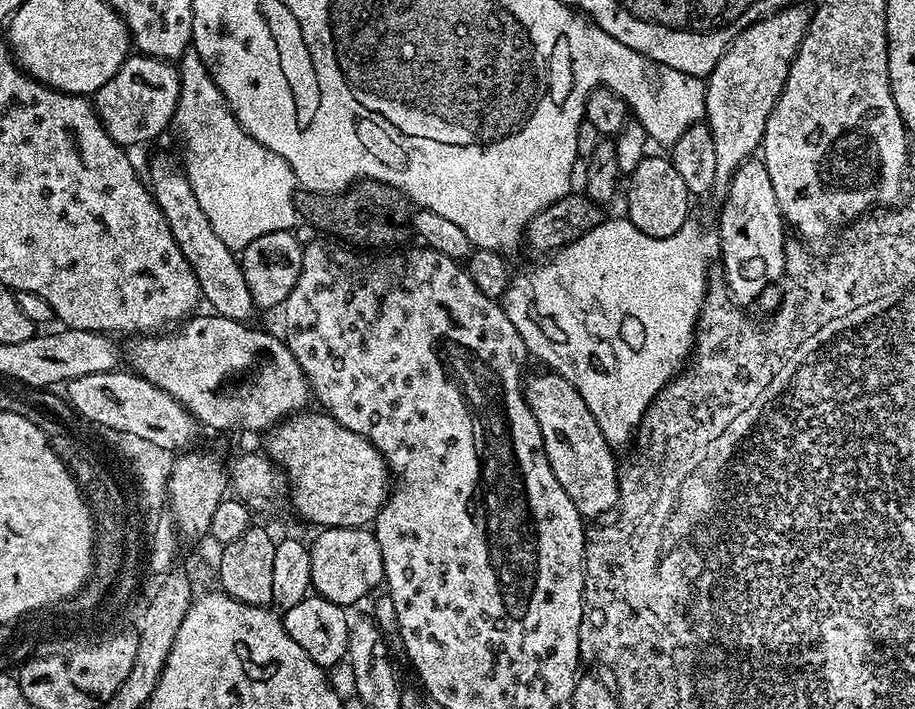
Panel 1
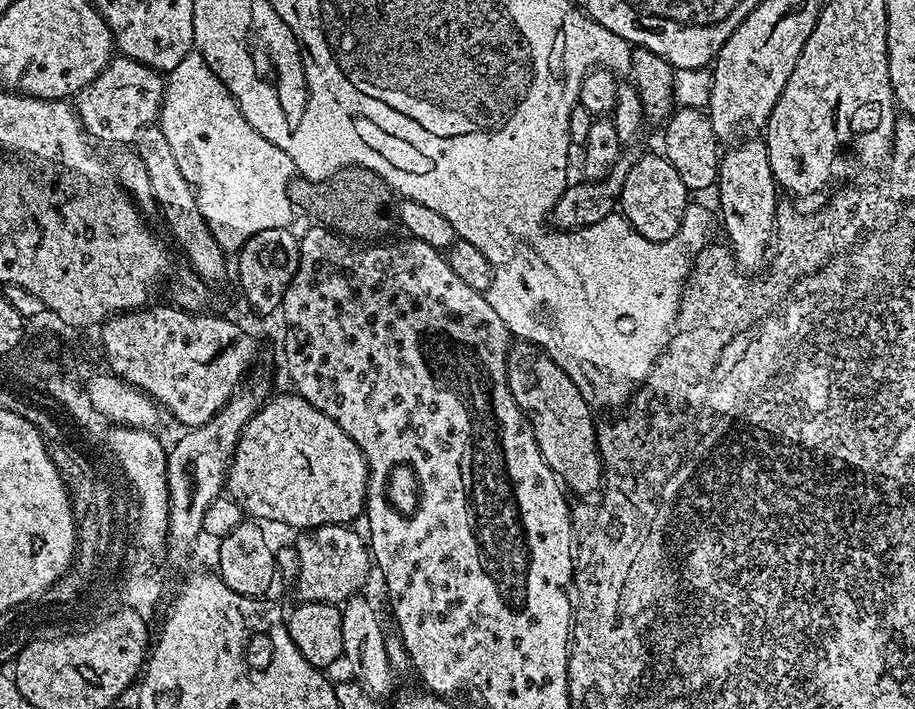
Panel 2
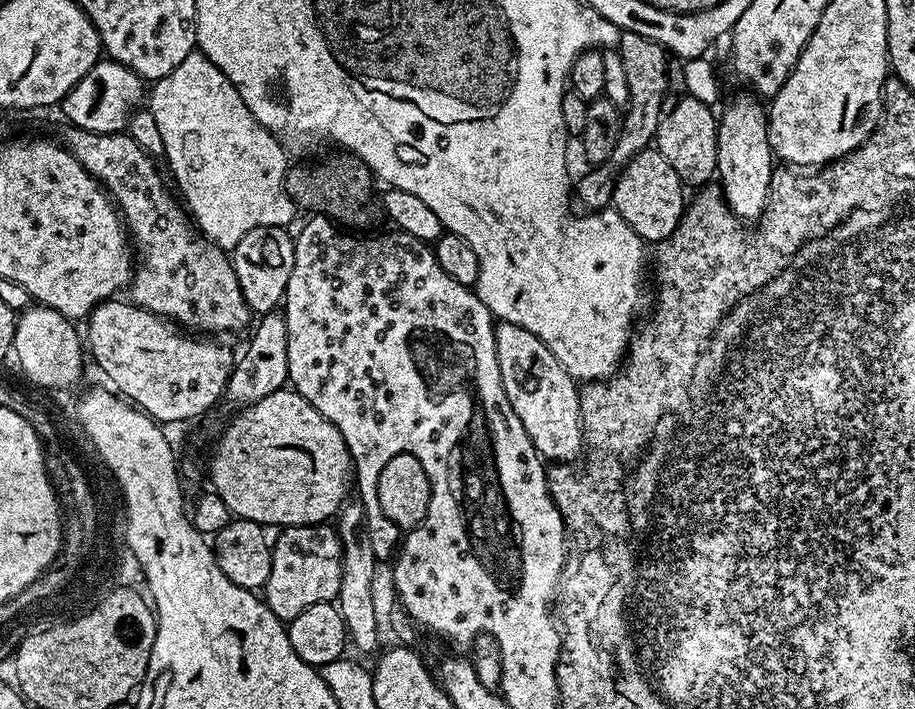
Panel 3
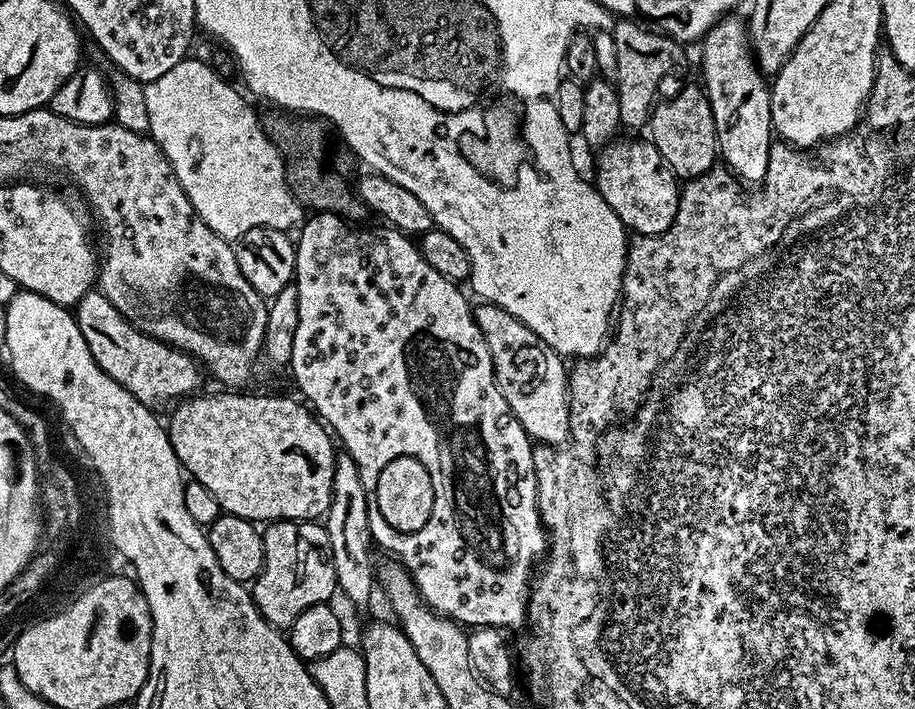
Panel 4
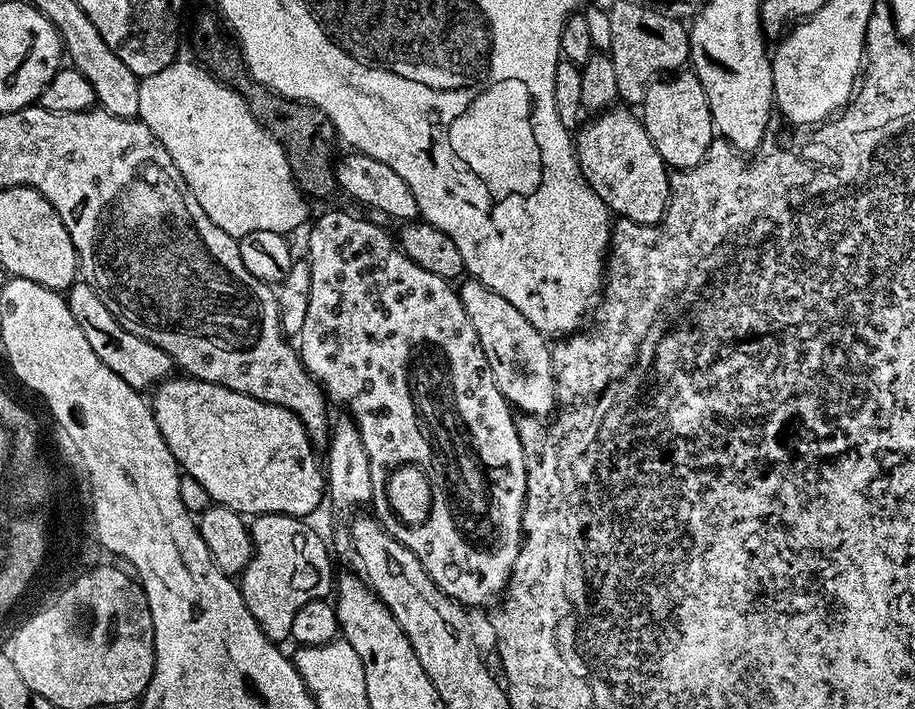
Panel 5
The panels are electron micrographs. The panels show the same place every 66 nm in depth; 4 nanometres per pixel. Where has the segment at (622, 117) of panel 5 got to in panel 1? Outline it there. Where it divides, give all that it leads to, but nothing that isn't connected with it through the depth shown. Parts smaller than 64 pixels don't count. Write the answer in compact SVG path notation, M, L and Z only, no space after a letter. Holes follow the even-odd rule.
M649 154L630 174L632 185L628 188L628 212L626 219L642 234L650 234L654 238L670 238L690 219L688 203L690 197L678 170L674 170L671 159L667 155Z

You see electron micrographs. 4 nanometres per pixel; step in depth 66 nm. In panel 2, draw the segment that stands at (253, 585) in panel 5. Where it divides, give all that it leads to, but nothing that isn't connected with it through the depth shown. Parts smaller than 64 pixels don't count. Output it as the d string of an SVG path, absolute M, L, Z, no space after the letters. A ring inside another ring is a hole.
M327 524L297 535L296 560L300 569L296 572L296 592L301 601L340 606L363 589L360 587L367 582L368 571L373 571L374 561L365 537L354 529L346 524Z

